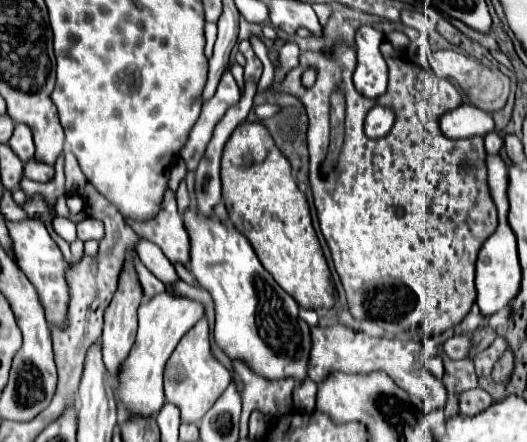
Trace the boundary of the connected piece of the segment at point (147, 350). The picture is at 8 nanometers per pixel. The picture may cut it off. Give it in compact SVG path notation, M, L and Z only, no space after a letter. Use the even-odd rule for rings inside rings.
M170 292L156 294L138 308L138 336L130 350L126 364L122 366L118 380L118 400L138 416L152 416L164 406L164 366L172 356L180 338L198 322L206 318L206 306L188 296L176 296Z

